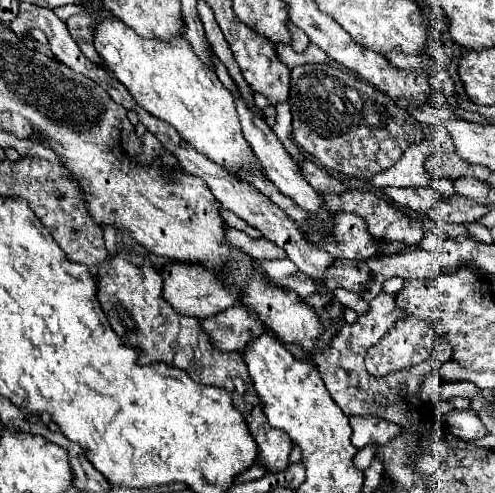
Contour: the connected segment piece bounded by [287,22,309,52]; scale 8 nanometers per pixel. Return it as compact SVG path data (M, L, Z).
M291 22L287 24L289 26L289 30L291 30L291 48L295 50L295 52L303 52L307 46L309 46L309 38L307 38L307 34L303 32L303 30L299 30L297 26L293 26Z

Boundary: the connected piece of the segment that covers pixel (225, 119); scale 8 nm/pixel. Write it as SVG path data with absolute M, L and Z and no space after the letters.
M115 16L101 18L95 24L95 36L93 46L105 66L113 72L113 76L129 90L129 94L137 100L141 108L145 108L149 114L153 114L159 120L165 120L171 124L179 136L189 142L197 152L207 156L213 162L223 160L223 166L227 168L247 168L253 166L253 172L245 176L245 180L255 186L261 194L265 194L271 202L275 202L281 210L287 212L289 218L295 222L303 222L309 214L301 208L297 208L289 198L285 198L275 184L269 182L263 168L259 166L251 146L243 138L241 126L239 126L239 114L235 110L235 98L231 92L219 82L217 74L199 62L195 52L191 50L191 44L183 40L183 36L175 36L169 42L163 40L147 40L135 34L133 28L129 28L125 22L121 22Z

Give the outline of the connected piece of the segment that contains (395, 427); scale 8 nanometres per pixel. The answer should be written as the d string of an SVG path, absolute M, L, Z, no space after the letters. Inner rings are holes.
M351 416L349 418L351 428L353 428L353 446L363 448L371 442L377 444L387 444L395 436L403 434L403 428L399 424L387 422L377 416Z

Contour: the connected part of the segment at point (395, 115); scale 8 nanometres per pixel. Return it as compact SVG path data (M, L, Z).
M305 64L293 68L289 104L293 114L293 142L325 168L359 180L367 180L395 166L413 142L431 136L431 126L417 128L415 118L387 98L387 94L359 76L343 72L343 68L335 64Z

